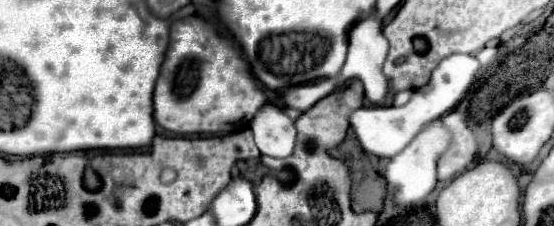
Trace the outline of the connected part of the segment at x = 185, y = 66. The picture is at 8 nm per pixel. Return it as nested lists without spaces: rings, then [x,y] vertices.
[[[184,17],[170,25],[170,43],[166,59],[160,69],[160,77],[154,89],[154,121],[166,131],[190,135],[190,133],[232,133],[244,129],[254,113],[266,103],[264,93],[250,77],[250,69],[240,49],[226,37],[222,37],[214,25],[200,17]]]

